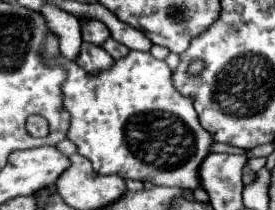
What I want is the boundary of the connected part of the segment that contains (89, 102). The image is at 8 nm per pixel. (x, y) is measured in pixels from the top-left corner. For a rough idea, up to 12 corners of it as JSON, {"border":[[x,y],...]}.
{"border":[[131,50],[89,78],[63,56],[67,138],[103,176],[201,188],[215,144]]}

